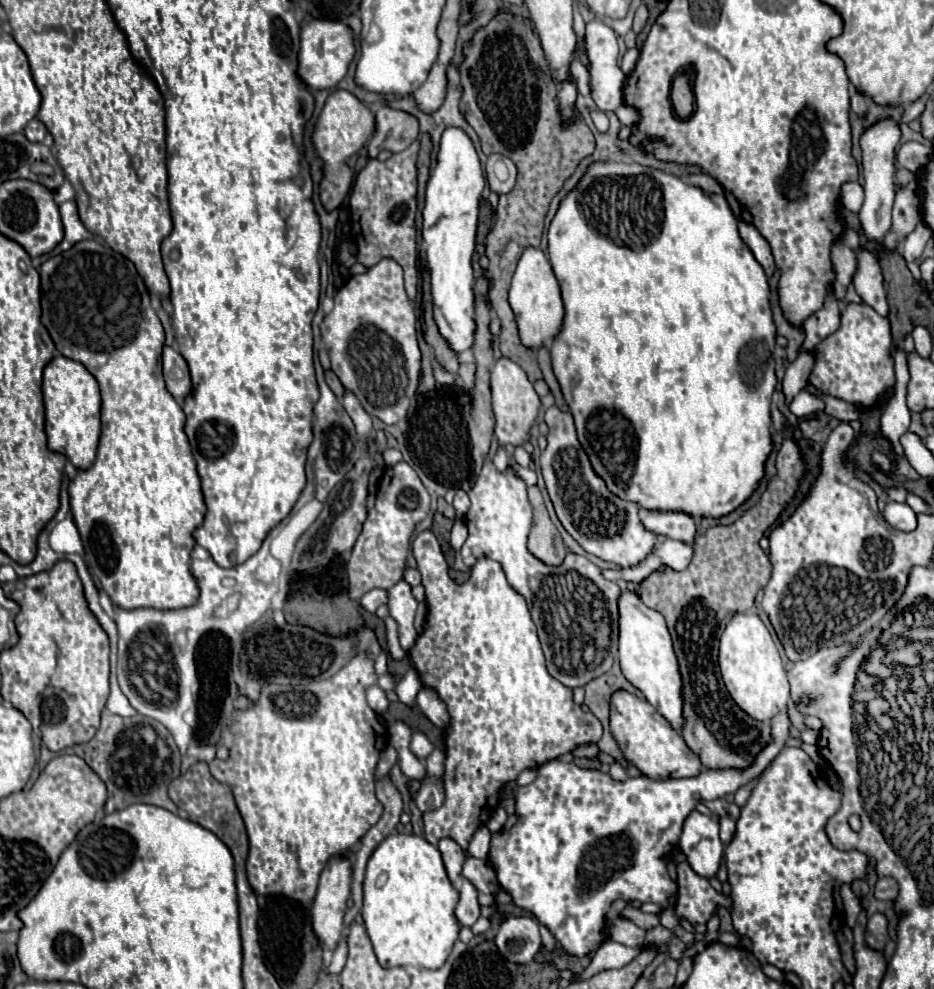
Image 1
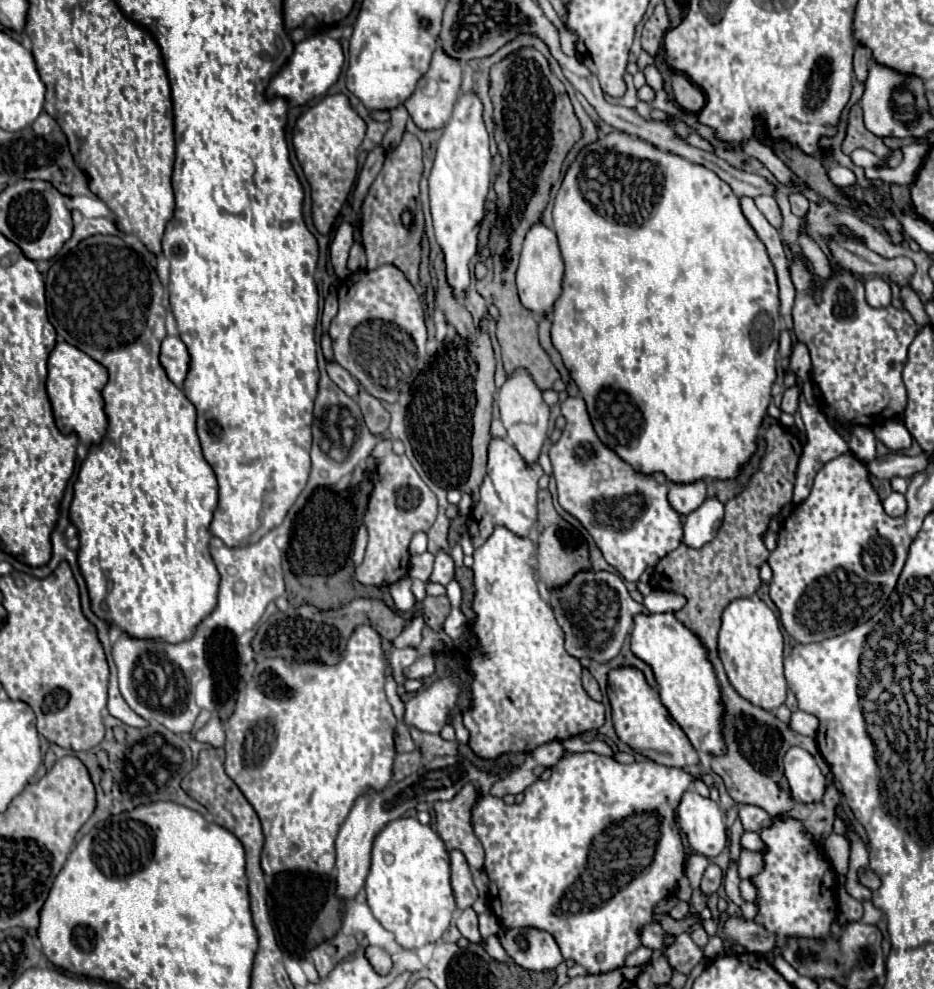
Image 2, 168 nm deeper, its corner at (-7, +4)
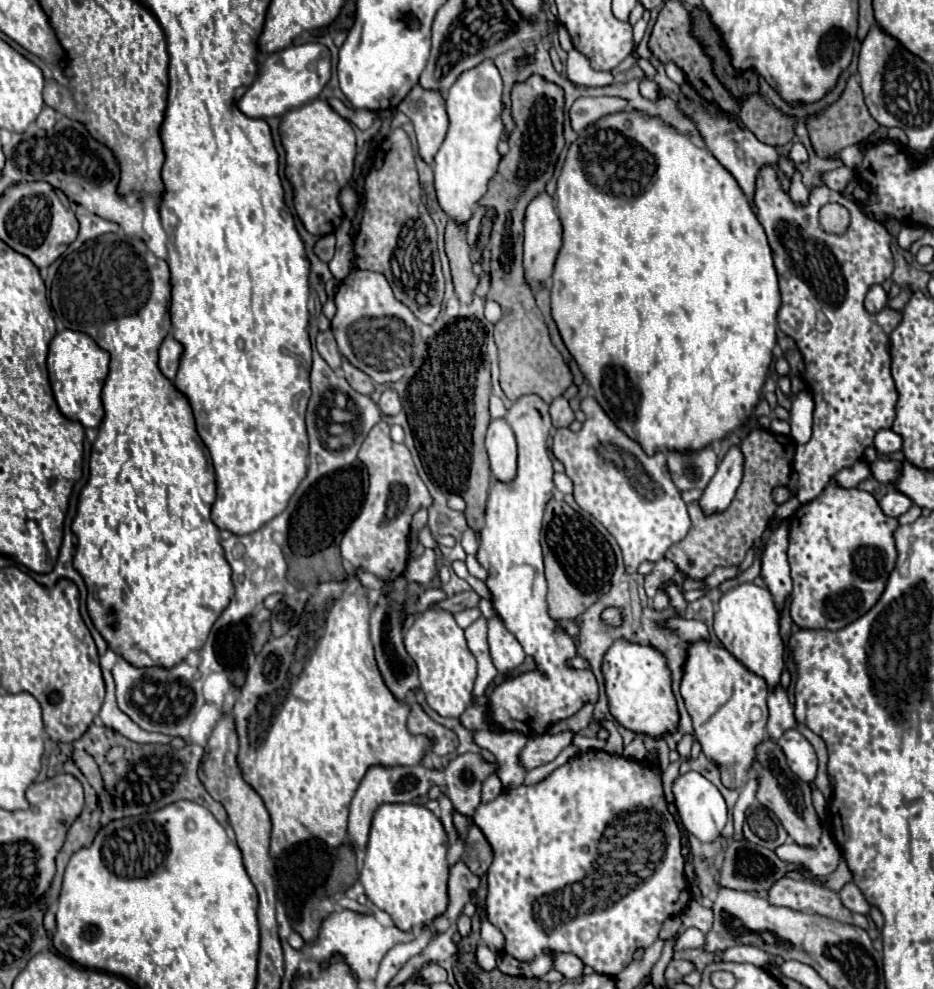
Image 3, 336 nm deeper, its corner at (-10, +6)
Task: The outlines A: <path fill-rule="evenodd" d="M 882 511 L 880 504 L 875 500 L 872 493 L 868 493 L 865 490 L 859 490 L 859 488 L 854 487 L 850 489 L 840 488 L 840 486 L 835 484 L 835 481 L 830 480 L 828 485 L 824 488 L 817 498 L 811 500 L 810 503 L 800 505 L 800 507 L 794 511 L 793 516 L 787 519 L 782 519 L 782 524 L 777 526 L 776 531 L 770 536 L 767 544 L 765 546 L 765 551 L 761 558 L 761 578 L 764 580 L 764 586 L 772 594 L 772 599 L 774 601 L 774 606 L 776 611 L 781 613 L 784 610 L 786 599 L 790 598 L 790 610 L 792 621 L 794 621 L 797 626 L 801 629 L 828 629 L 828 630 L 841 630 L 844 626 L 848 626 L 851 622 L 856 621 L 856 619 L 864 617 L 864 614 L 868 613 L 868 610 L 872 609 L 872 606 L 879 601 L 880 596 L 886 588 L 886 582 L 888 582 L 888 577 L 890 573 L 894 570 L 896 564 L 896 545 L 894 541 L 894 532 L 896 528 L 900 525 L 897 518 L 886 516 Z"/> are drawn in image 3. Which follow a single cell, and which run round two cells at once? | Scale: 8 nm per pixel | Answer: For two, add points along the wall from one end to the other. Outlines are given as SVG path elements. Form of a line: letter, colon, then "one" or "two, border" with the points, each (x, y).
A: two, border (788, 518), (788, 547), (786, 553), (792, 581), (789, 597)

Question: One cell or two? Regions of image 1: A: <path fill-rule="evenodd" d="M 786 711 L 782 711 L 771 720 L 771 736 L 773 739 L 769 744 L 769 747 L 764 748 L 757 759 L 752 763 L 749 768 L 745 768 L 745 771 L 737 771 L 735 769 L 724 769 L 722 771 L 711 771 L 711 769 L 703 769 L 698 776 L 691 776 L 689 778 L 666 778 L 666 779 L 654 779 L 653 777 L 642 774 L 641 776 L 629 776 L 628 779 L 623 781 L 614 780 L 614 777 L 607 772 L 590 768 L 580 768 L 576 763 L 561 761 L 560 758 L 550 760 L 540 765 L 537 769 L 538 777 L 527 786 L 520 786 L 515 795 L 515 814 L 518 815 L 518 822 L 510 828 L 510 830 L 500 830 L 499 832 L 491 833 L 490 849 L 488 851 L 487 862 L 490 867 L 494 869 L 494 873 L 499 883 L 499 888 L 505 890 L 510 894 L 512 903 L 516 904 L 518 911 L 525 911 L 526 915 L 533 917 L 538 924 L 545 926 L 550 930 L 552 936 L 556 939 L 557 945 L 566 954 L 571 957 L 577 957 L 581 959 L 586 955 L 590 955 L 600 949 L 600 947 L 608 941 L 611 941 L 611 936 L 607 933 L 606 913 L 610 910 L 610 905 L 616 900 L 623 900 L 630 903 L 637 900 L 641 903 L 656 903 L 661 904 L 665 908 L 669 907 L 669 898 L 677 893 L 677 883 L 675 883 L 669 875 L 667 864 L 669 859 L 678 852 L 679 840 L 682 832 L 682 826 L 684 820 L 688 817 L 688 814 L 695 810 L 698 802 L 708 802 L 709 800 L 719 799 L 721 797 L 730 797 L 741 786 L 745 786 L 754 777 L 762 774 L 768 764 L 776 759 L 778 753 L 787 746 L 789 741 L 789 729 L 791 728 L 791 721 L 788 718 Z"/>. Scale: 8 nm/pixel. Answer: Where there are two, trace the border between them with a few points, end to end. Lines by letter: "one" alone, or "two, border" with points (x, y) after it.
A: one

